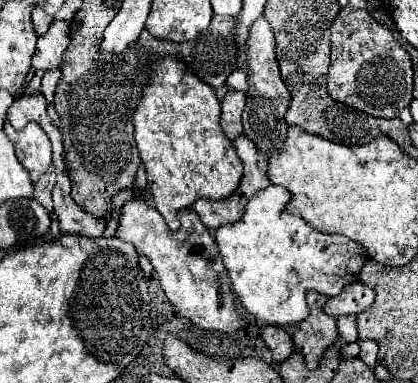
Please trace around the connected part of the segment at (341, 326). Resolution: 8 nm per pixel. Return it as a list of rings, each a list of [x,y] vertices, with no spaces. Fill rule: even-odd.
[[[344,315],[338,319],[338,333],[346,343],[358,341],[356,317],[354,315]]]

